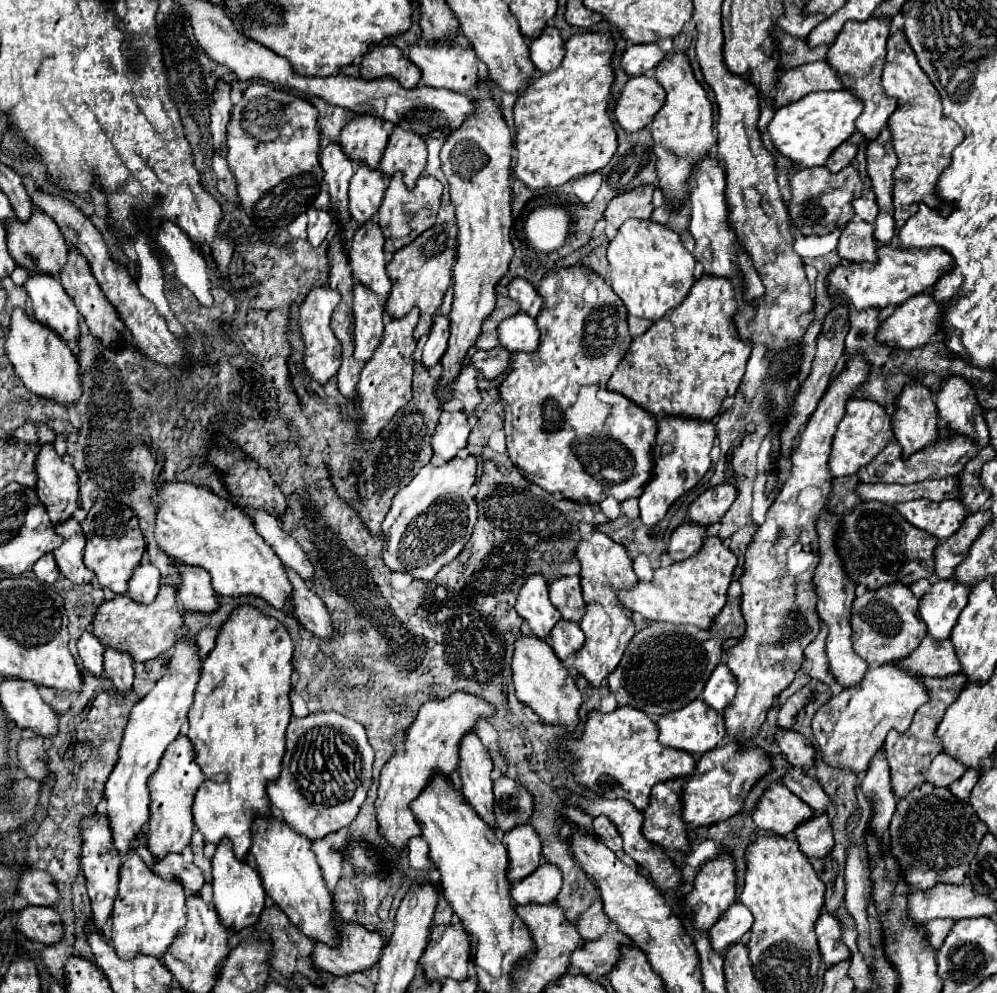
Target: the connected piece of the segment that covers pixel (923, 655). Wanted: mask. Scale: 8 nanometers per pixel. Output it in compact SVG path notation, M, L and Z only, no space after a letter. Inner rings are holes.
M924 637L908 657L894 661L892 665L906 673L916 673L918 677L946 677L958 673L958 657L954 657L950 639L934 641L932 637Z

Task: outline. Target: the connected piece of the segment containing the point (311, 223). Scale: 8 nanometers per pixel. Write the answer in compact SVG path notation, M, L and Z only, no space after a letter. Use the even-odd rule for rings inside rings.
M310 209L306 215L308 215L308 241L312 247L318 247L332 229L332 217L324 209Z

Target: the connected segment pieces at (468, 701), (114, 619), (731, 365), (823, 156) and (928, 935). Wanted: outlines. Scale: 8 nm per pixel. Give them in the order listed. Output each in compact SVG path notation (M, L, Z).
M462 691L452 693L442 701L428 701L420 707L414 723L408 727L404 753L392 755L380 775L376 799L378 827L396 849L406 847L410 837L420 835L420 827L410 811L410 803L420 795L424 785L428 785L432 773L444 773L450 777L458 769L458 743L462 735L474 731L478 717L490 717L492 713L492 705L488 705L484 699L466 695Z
M162 585L158 597L150 605L136 603L126 595L116 595L110 601L102 601L94 615L92 625L94 625L92 633L102 641L104 647L124 651L134 661L148 661L162 655L174 645L178 633L182 633L184 619L176 603L176 589L170 585Z
M704 273L682 305L632 341L610 377L608 389L622 393L654 415L714 419L722 411L722 399L740 387L752 351L752 345L742 341L736 331L734 309L738 309L738 301L732 281Z
M846 89L818 91L818 93L808 93L796 103L776 109L776 115L768 123L766 131L778 153L794 161L800 169L814 167L814 165L824 165L828 155L856 131L854 121L860 113L862 113L862 103L850 91Z
M934 919L924 923L922 929L924 929L924 939L928 941L928 945L938 949L938 945L942 945L942 941L946 939L946 933L950 931L950 925L954 925L954 921L950 919Z

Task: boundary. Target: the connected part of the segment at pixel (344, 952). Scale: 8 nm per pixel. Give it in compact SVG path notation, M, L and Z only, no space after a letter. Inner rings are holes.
M336 921L340 943L330 947L326 943L314 943L312 963L328 973L346 975L354 971L366 971L378 963L382 953L382 937L376 931L366 929L356 921Z

